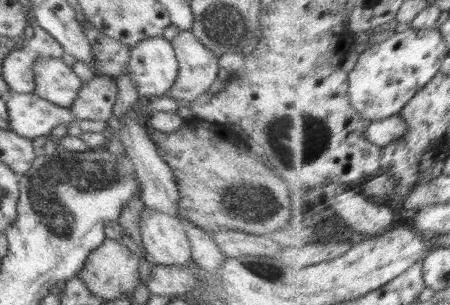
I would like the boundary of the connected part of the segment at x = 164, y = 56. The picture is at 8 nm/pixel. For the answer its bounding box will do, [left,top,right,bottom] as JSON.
[127,36,178,99]

